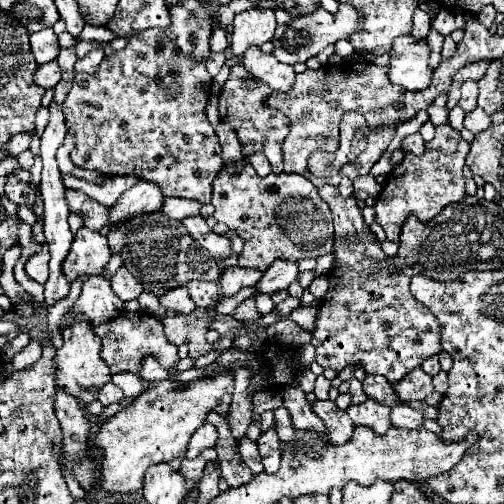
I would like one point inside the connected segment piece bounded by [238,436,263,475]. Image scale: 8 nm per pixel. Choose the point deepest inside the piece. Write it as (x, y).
(248, 452)

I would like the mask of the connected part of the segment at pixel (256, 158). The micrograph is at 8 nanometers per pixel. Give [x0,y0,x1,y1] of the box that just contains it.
[248,154,272,176]

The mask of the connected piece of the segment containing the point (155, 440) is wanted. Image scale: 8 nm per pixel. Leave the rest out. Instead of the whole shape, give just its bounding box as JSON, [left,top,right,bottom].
[94,372,232,494]

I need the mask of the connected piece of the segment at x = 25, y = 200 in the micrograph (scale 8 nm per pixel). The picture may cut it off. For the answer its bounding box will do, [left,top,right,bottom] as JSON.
[4,174,40,210]

